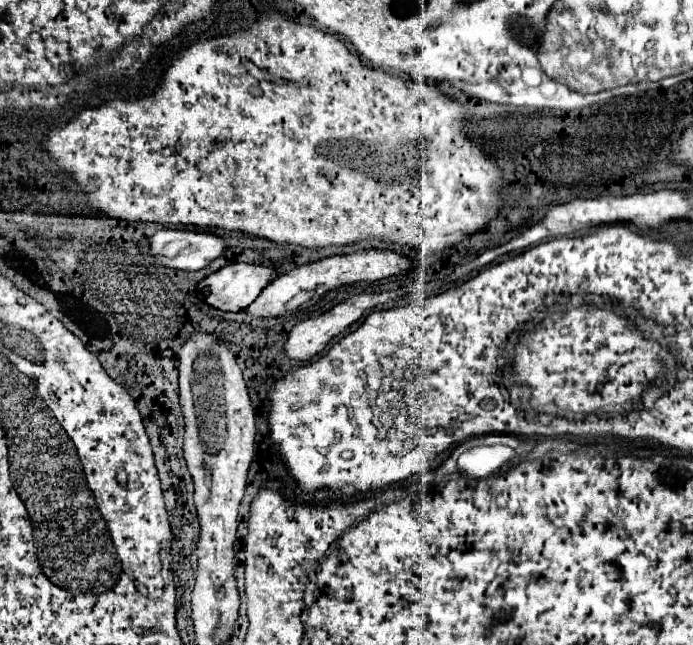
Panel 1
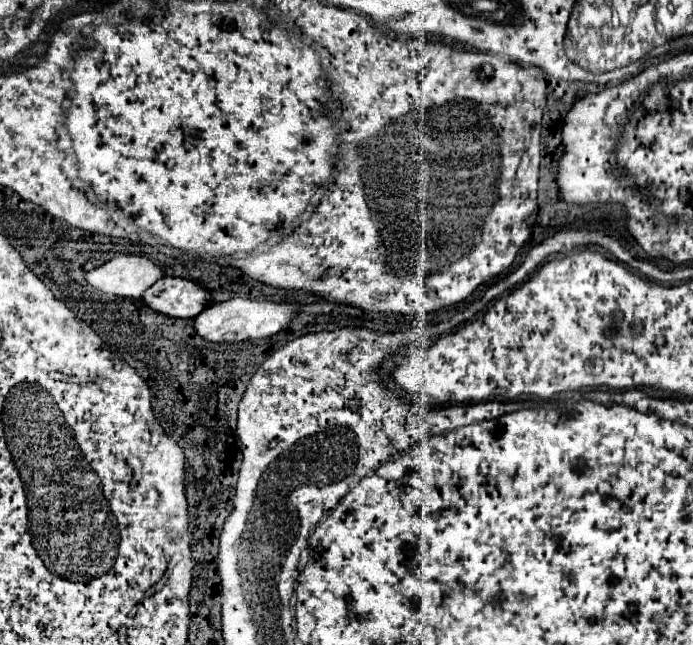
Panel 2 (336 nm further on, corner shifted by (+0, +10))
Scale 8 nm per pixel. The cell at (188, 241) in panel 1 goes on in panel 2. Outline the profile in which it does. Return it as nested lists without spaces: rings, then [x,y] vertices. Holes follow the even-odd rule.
[[[116,255],[112,261],[86,273],[86,283],[122,299],[138,299],[164,275],[162,267],[140,255]]]

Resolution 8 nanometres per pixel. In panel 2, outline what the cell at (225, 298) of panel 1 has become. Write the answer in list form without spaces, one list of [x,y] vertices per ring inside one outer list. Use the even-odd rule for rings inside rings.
[[[162,277],[140,297],[142,305],[174,319],[194,319],[210,301],[210,291],[190,279]]]

